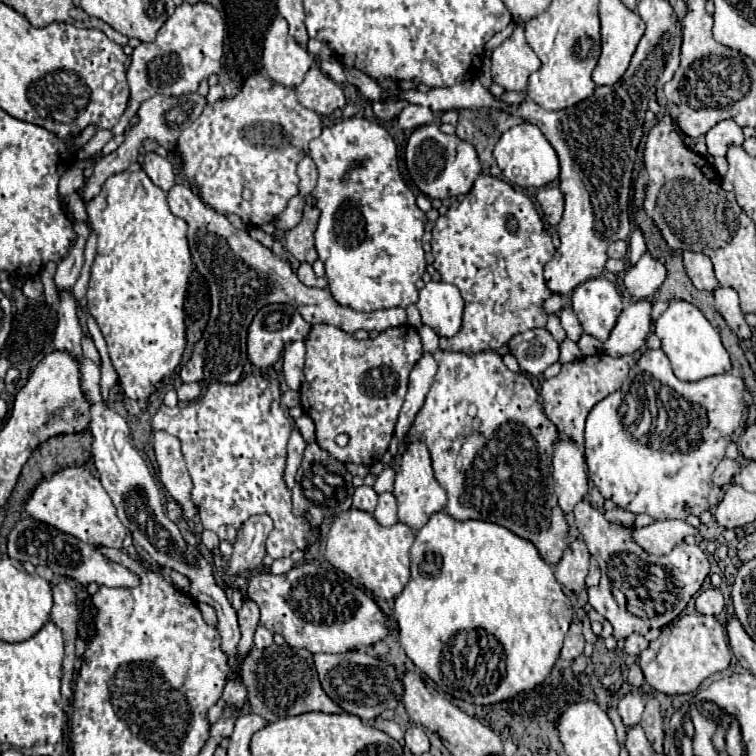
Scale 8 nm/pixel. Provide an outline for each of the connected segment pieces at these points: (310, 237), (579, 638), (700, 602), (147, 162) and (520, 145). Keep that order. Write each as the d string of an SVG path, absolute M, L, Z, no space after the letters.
M308 206L304 210L304 220L286 232L286 250L296 256L300 262L313 264L318 259L318 254L314 246L314 232L318 224L320 212L316 206Z
M570 624L570 630L566 632L566 640L564 640L564 648L562 648L562 652L560 652L560 658L572 660L572 658L580 656L582 650L584 650L582 626L580 626L580 624Z
M708 588L704 592L698 594L696 598L696 610L700 614L708 614L708 616L718 616L724 610L724 598L722 592L718 588Z
M146 152L142 168L150 176L150 180L156 186L160 186L164 192L168 192L174 186L174 168L172 168L172 164L166 158L158 156L156 152Z
M522 122L522 124L506 130L494 148L494 158L502 170L504 180L510 184L522 186L522 188L530 188L530 186L540 188L540 186L552 184L560 172L558 156L556 156L554 148L544 138L540 128L530 122Z

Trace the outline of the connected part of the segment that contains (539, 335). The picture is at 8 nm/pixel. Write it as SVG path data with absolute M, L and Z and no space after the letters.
M532 328L520 332L508 342L508 348L510 354L518 360L520 370L532 376L542 374L550 364L558 360L560 354L558 342L546 328Z

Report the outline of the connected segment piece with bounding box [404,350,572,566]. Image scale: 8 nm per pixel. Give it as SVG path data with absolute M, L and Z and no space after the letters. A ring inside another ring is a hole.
M438 350L434 352L434 358L438 362L434 384L426 394L426 400L418 410L404 442L410 444L414 438L428 446L434 476L448 492L448 504L444 512L456 520L486 520L500 524L516 536L532 542L542 560L556 566L572 538L568 536L564 512L560 510L554 496L554 482L550 472L550 460L558 432L548 432L552 422L542 412L538 392L524 374L510 372L504 366L500 354L494 350L478 354Z

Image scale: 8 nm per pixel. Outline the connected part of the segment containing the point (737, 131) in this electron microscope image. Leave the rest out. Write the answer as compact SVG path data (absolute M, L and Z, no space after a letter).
M722 120L706 134L706 148L708 148L708 154L714 158L726 156L730 144L734 146L744 144L744 132L734 120Z

